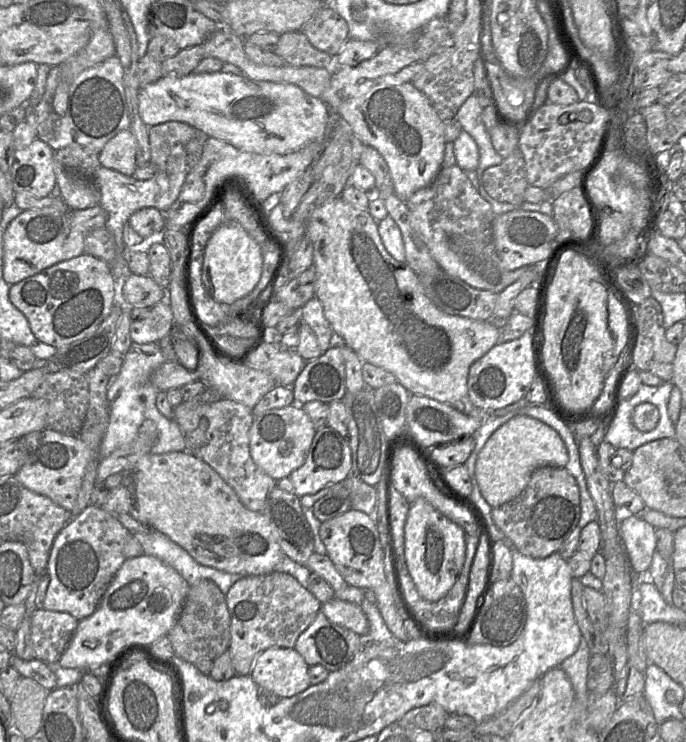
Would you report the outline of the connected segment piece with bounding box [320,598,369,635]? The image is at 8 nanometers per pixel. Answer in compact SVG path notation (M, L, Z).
M333 598L321 605L320 611L331 622L346 627L358 635L368 632L367 618L357 604Z

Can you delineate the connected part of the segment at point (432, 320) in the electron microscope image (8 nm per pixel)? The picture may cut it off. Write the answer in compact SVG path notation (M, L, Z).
M337 197L322 204L311 213L307 221L305 235L313 244L313 266L316 271L316 282L314 287L315 297L321 302L324 315L330 322L333 331L343 339L344 344L350 347L363 362L369 362L392 373L397 381L403 385L411 395L422 395L439 402L450 404L464 414L475 418L483 418L483 421L490 419L492 414L491 411L482 411L470 401L468 397L467 378L470 366L498 343L500 329L495 327L488 320L474 320L458 315L450 315L440 310L426 295L419 280L419 276L406 262L402 263L395 260L386 250L378 232L378 221L371 216L368 210L357 209L344 201L341 197Z

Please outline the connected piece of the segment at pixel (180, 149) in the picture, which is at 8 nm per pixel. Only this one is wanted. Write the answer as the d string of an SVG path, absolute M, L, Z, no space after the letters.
M168 121L149 127L150 162L156 167L155 175L148 180L137 180L116 170L103 166L98 167L93 174L93 182L100 192L100 205L106 211L105 227L114 237L118 255L110 268L116 281L125 281L131 274L125 260L126 246L123 240L123 229L129 217L142 208L154 207L166 212L178 198L186 176L189 172L187 164L188 153L186 144L203 133L185 122Z

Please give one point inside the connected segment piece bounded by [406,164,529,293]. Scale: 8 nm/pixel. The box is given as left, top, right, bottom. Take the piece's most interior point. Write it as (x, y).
(454, 221)

